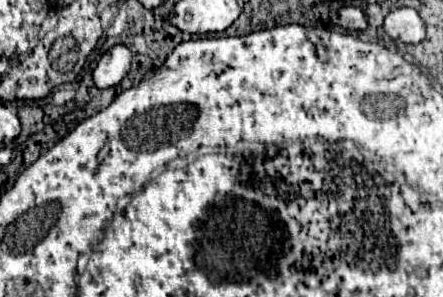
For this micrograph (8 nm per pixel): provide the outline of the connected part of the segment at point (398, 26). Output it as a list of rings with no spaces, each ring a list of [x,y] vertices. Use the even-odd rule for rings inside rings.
[[[396,8],[384,20],[384,30],[392,40],[418,44],[426,38],[426,26],[414,8]]]

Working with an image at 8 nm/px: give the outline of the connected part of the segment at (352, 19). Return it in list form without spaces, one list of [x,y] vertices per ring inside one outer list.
[[[342,8],[338,14],[338,26],[346,30],[366,30],[368,28],[368,18],[360,8]]]

